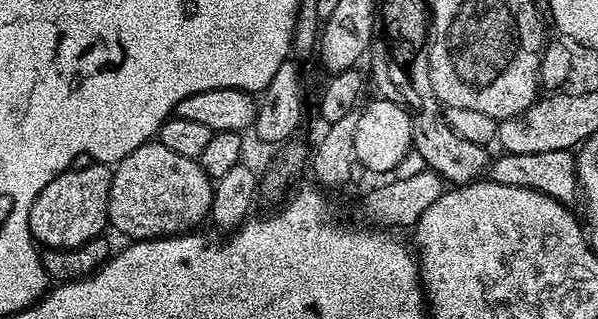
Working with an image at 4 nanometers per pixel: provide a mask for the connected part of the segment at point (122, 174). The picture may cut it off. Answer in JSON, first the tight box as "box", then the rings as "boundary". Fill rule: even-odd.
{"box":[108,142,214,241],"boundary":[[[149,142],[138,146],[138,150],[134,150],[130,154],[126,154],[126,158],[122,158],[119,164],[115,165],[112,173],[112,185],[110,186],[110,194],[108,195],[108,223],[114,229],[117,228],[124,236],[129,236],[129,241],[137,240],[156,240],[159,236],[179,236],[186,231],[191,231],[200,226],[200,222],[207,219],[211,213],[213,202],[214,184],[211,177],[208,177],[202,170],[199,161],[182,157],[182,154],[174,154],[174,150],[169,150],[167,146],[162,146],[158,142]]]}

